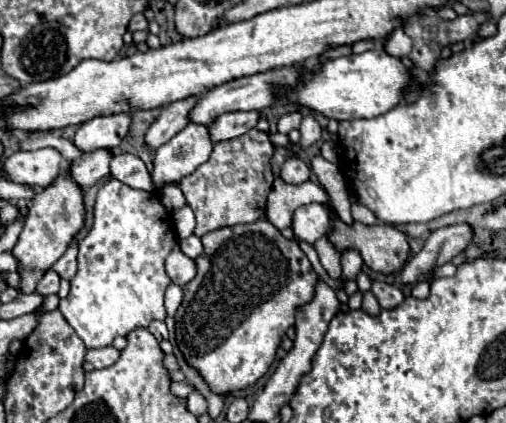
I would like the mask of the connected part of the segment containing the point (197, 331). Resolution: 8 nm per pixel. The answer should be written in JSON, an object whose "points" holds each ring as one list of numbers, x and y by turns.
{"points":[[259,219,251,225,223,227,203,235,201,241,205,251,195,259,197,275,183,287,185,295,175,313,177,343,187,363,199,369,215,393,231,393,253,385,269,371,281,339,287,329,295,325,297,309,315,297,319,275,309,265,301,247,295,241,285,239,267,219]]}

